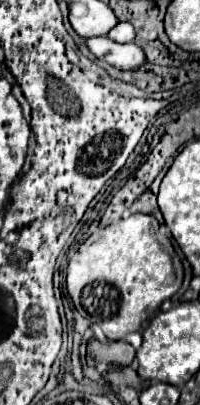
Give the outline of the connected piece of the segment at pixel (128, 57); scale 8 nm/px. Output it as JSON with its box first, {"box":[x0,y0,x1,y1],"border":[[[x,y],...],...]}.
{"box":[85,36,147,72],"border":[[[97,36],[91,40],[85,40],[85,44],[95,58],[99,58],[99,60],[103,60],[103,62],[119,68],[119,70],[133,72],[147,62],[143,48],[135,42],[119,44],[119,42],[109,40],[107,36]]]}

